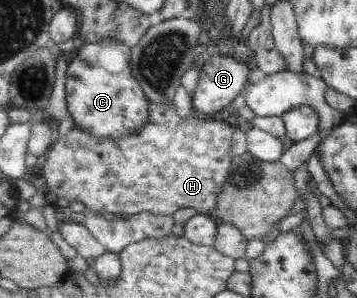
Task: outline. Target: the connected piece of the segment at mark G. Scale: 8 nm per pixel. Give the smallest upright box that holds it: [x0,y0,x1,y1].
[193,54,250,115]

